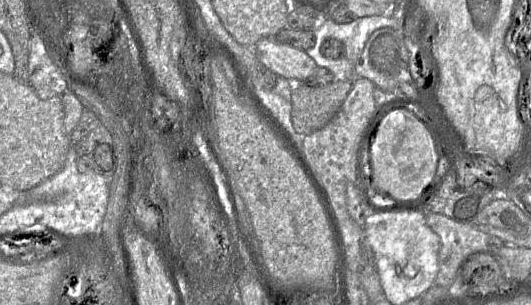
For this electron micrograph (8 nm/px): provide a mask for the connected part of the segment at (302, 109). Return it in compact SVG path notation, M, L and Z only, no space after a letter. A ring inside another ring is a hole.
M288 79L292 85L291 120L299 135L309 135L324 127L337 113L352 87L351 81L333 81L328 85L309 86L297 79Z

